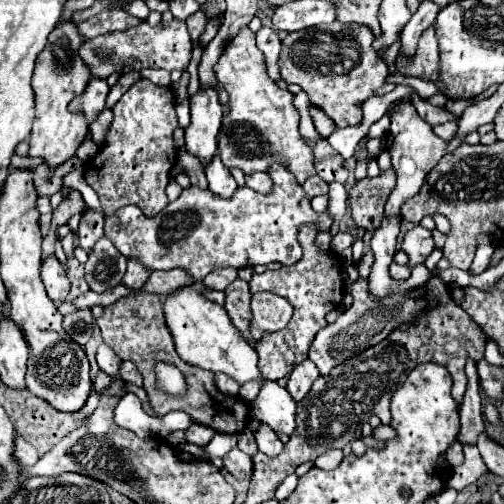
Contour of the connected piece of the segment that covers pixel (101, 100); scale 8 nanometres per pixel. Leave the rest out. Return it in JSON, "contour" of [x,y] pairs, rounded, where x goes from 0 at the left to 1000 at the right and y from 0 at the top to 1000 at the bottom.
{"contour":[[[181,157],[173,177],[141,204],[141,220],[161,220],[173,236],[173,248],[181,248],[208,216],[212,185],[216,185],[216,169],[208,157]]]}

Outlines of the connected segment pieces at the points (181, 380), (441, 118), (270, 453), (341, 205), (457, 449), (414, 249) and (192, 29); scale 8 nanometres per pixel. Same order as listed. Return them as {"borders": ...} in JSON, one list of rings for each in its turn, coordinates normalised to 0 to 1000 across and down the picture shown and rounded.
{"borders":[[[[315,720],[308,728],[308,740],[312,740],[312,768],[315,772],[323,772],[331,780],[343,780],[343,784],[363,784],[367,780],[367,748],[343,724]]],[[[827,185],[815,188],[815,200],[823,208],[823,216],[831,220],[831,228],[851,244],[851,248],[871,248],[883,240],[911,240],[907,228],[891,224],[883,212],[867,212],[867,208],[851,208],[847,200],[839,200]]],[[[518,843],[518,851],[506,859],[506,871],[510,871],[514,895],[526,899],[530,907],[546,907],[562,895],[562,879],[546,863],[546,855],[538,855],[534,843]]],[[[657,363],[653,367],[653,423],[665,427],[665,446],[661,454],[673,458],[673,435],[681,431],[685,423],[685,411],[688,411],[688,379],[677,363]]],[[[903,875],[887,895],[883,895],[883,911],[895,927],[907,927],[919,919],[919,891],[915,891],[915,879]]],[[[823,450],[815,454],[796,482],[796,494],[812,506],[812,530],[823,530],[831,522],[843,522],[843,514],[855,506],[859,498],[859,470],[855,458],[839,454],[839,450]]],[[[391,22],[391,26],[383,26],[383,30],[379,30],[379,38],[371,38],[367,46],[371,46],[371,58],[375,58],[379,77],[383,77],[383,81],[391,81],[391,77],[395,77],[395,65],[407,58],[411,38],[403,34],[403,26],[399,26],[399,22]]]]}

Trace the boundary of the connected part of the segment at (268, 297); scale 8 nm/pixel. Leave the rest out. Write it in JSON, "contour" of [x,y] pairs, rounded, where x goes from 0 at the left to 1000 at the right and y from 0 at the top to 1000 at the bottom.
{"contour":[[[506,581],[498,597],[498,617],[498,661],[506,677],[518,677],[526,661],[558,657],[581,625],[577,601],[546,581]]]}

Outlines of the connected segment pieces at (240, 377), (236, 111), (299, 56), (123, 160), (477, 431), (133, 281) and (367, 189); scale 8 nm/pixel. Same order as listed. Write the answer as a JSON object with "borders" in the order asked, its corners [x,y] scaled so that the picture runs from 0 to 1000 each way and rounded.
{"borders":[[[[363,569],[327,585],[323,621],[331,653],[343,665],[351,704],[363,708],[367,720],[411,736],[438,736],[466,748],[466,756],[478,764],[494,752],[514,752],[510,696],[474,669],[474,657],[462,649],[442,605],[415,597],[387,569]]],[[[482,54],[450,89],[427,129],[427,153],[438,177],[454,185],[458,224],[442,232],[435,260],[435,312],[446,331],[474,331],[482,343],[526,339],[538,319],[569,319],[577,343],[601,363],[625,347],[621,296],[593,268],[593,224],[581,212],[581,188],[558,177],[522,137],[522,105],[506,89],[506,65]]],[[[661,42],[661,50],[645,50],[645,54],[617,54],[617,58],[601,58],[601,62],[585,62],[573,65],[558,85],[558,109],[554,109],[554,141],[558,153],[569,169],[585,165],[593,169],[609,188],[621,212],[637,216],[661,244],[665,252],[696,252],[696,248],[712,248],[716,244],[716,212],[704,216],[704,200],[712,200],[712,192],[720,192],[720,200],[728,192],[736,192],[744,185],[744,177],[752,177],[756,169],[764,169],[764,153],[768,153],[768,129],[752,117],[748,101],[736,93],[744,81],[740,62],[728,50],[685,50],[673,42]]],[[[280,153],[224,212],[224,228],[228,236],[220,244],[212,284],[196,296],[196,304],[185,315],[173,319],[173,363],[192,379],[208,427],[224,427],[236,411],[248,407],[272,407],[292,431],[308,431],[335,403],[327,391],[327,371],[335,363],[335,343],[351,323],[351,300],[343,280],[343,260],[351,256],[347,188],[335,173],[315,173],[296,157]]],[[[927,716],[923,728],[931,764],[923,776],[919,804],[911,808],[911,827],[915,827],[915,855],[907,871],[919,883],[942,883],[946,867],[958,859],[958,823],[954,823],[954,788],[950,788],[950,748],[946,748],[946,724]]],[[[256,518],[252,526],[252,542],[244,550],[244,565],[260,577],[272,577],[284,569],[284,562],[296,554],[296,534],[284,534],[284,526],[276,526],[272,518]]],[[[780,331],[752,343],[748,351],[724,351],[720,359],[708,359],[708,371],[696,375],[696,435],[708,454],[740,458],[744,446],[756,438],[756,423],[764,411],[764,399],[784,371],[784,339]]]]}

